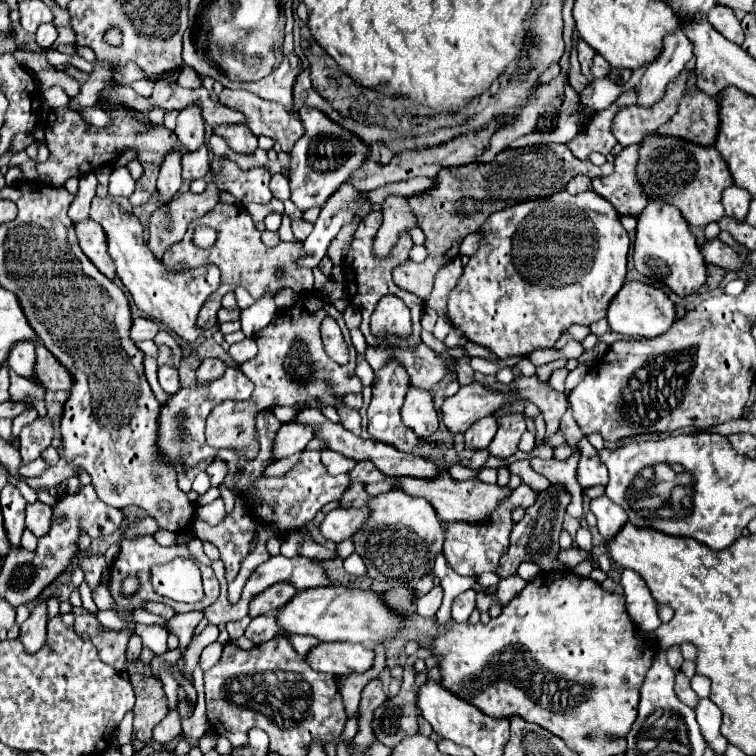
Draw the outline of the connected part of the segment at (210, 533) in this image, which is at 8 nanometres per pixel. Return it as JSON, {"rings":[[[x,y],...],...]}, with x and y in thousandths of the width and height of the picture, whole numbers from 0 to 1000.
{"rings":[[[310,648],[307,653],[312,661],[310,675],[288,696],[278,696],[266,688],[257,688],[251,696],[254,709],[265,714],[275,714],[291,728],[294,741],[299,746],[302,770],[312,765],[317,746],[328,735],[339,706],[339,696],[331,685],[331,675],[325,672],[320,656],[315,653],[315,648]]]}

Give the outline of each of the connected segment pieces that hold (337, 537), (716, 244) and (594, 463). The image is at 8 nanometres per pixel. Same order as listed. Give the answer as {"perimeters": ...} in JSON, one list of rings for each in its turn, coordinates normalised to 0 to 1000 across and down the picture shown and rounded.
{"perimeters":[[[[447,672],[431,680],[431,685],[423,693],[423,704],[431,714],[439,717],[452,717],[458,712],[463,712],[468,706],[468,701],[474,701],[481,690],[484,690],[487,677],[476,675],[476,672]]],[[[952,315],[931,317],[931,323],[926,323],[926,333],[931,339],[931,347],[947,349],[963,360],[976,360],[984,352],[979,339],[963,323],[958,323]]],[[[770,579],[765,585],[765,593],[770,595],[770,606],[767,606],[767,614],[765,614],[765,622],[762,622],[765,640],[770,646],[780,646],[780,643],[788,643],[788,640],[804,640],[802,614],[796,614],[788,593],[775,579]]]]}

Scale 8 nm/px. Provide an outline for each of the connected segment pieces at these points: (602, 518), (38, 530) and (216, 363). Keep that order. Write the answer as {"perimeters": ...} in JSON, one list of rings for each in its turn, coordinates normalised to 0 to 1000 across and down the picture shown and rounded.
{"perimeters":[[[[802,656],[786,659],[780,664],[780,675],[788,680],[791,701],[799,712],[812,709],[823,698],[823,693],[828,690],[828,677],[823,677],[823,672],[817,672],[817,667],[812,667]]],[[[45,664],[34,669],[34,698],[45,704],[45,709],[58,709],[66,701],[69,672],[56,664]]],[[[270,474],[259,489],[259,503],[262,505],[278,505],[278,503],[286,503],[296,495],[299,489],[299,481],[288,474]]]]}

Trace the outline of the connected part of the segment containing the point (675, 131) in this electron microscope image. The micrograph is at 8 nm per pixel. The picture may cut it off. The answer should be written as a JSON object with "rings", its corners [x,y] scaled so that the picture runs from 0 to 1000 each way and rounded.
{"rings":[[[913,103],[897,148],[870,175],[899,180],[926,193],[944,190],[950,177],[950,130],[926,122],[921,106]]]}

